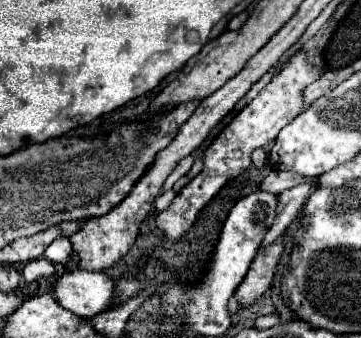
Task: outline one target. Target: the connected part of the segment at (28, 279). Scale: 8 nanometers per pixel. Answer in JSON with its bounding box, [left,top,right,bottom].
[22,258,55,286]

